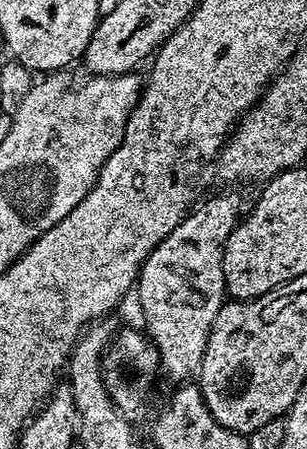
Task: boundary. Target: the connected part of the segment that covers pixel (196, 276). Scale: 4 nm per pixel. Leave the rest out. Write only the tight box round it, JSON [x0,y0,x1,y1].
[135,191,242,383]

